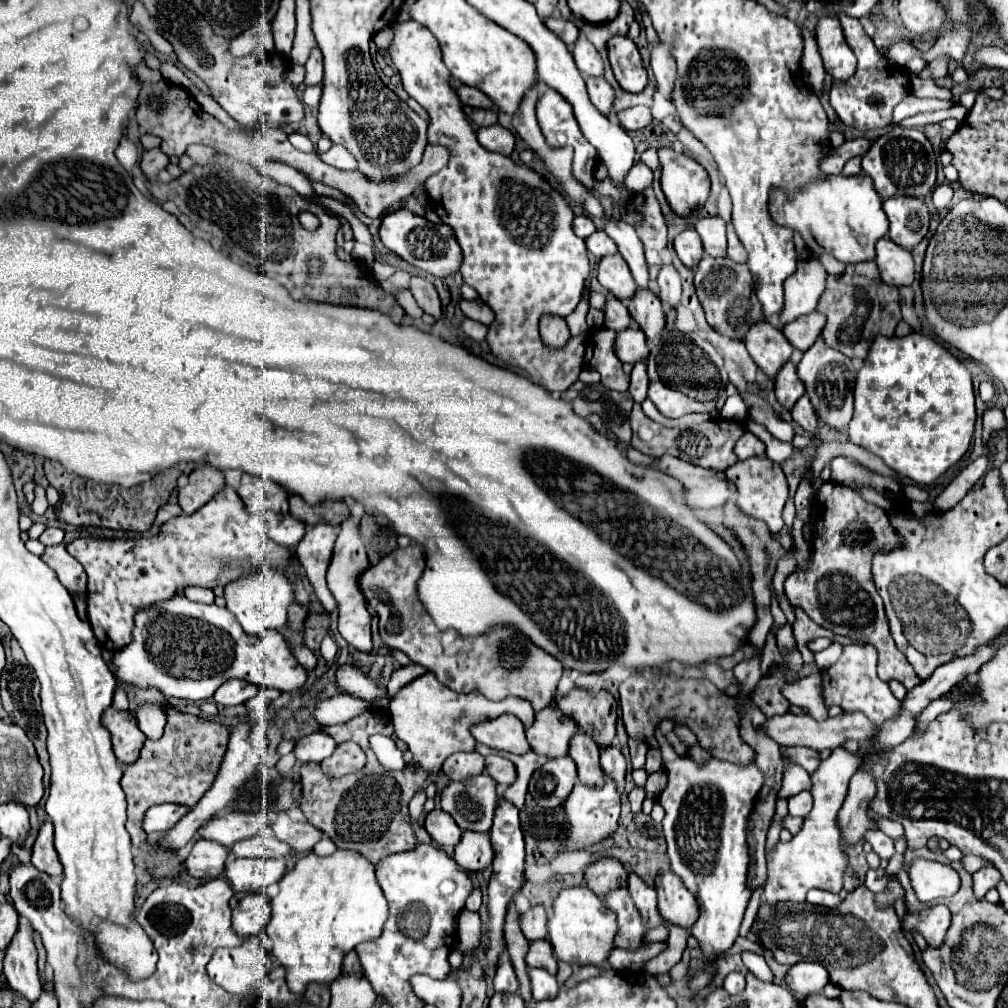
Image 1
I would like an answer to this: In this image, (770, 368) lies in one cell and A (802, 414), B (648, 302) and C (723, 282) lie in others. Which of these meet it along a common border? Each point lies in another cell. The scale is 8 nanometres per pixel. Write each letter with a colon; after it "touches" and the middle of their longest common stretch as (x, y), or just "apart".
A: apart
B: apart
C: touches (749, 327)

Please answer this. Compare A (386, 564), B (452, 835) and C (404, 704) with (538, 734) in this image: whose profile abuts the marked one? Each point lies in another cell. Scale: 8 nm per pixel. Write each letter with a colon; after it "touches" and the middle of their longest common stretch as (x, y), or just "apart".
A: touches (544, 706)
B: apart
C: touches (532, 722)

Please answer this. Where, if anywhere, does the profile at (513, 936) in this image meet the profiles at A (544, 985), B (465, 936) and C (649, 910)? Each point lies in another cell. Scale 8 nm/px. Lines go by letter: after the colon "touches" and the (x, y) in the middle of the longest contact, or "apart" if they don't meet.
A: touches (529, 982)
B: apart
C: apart

